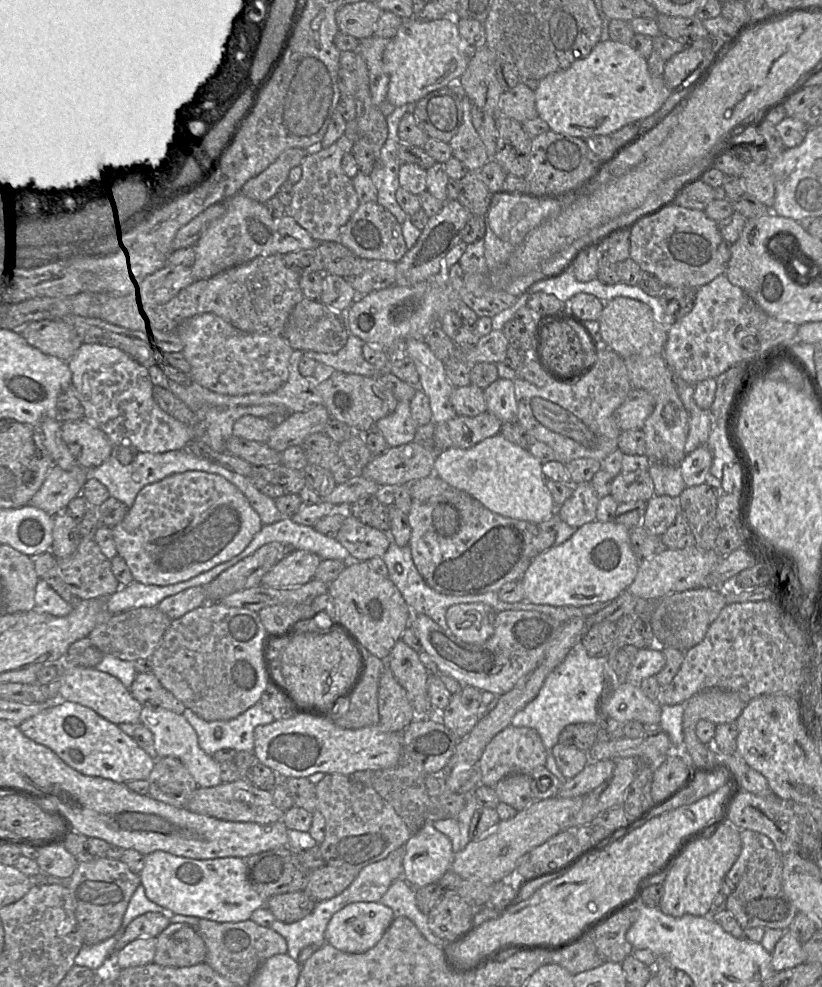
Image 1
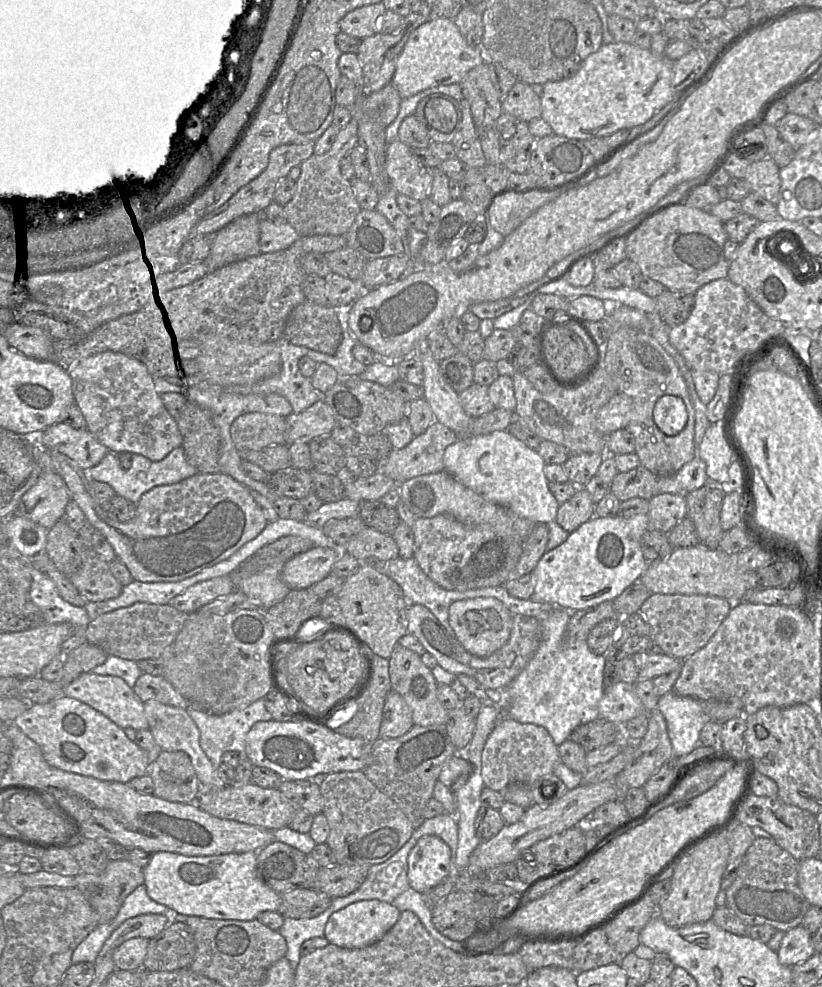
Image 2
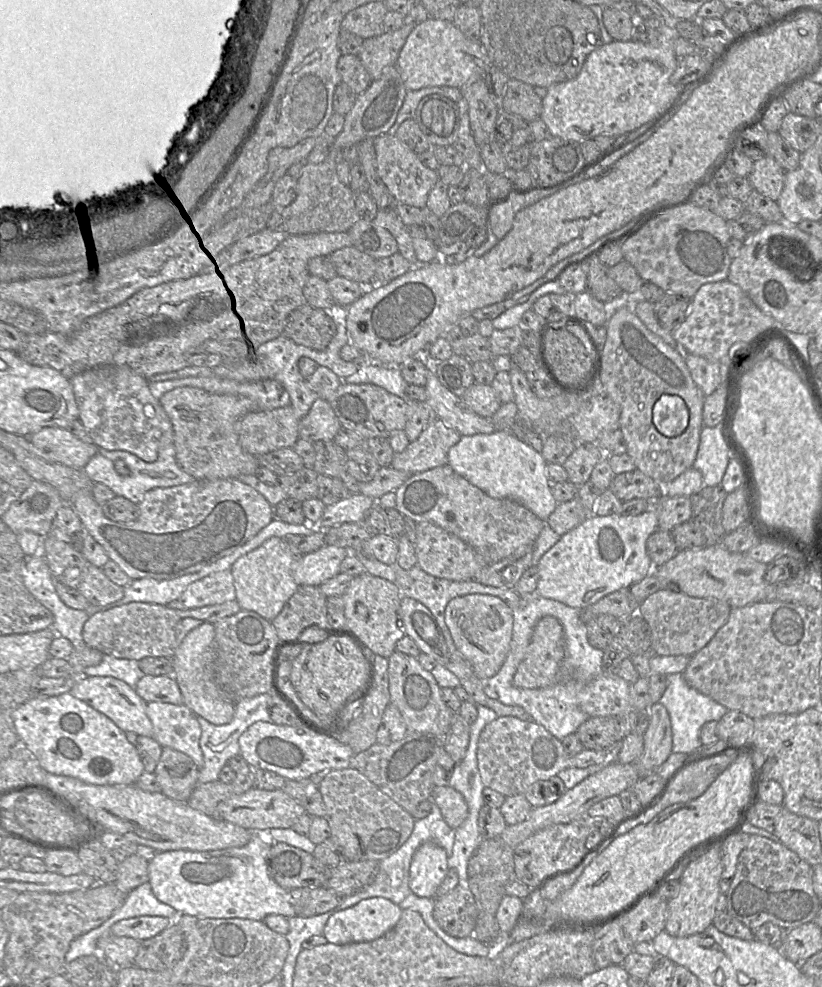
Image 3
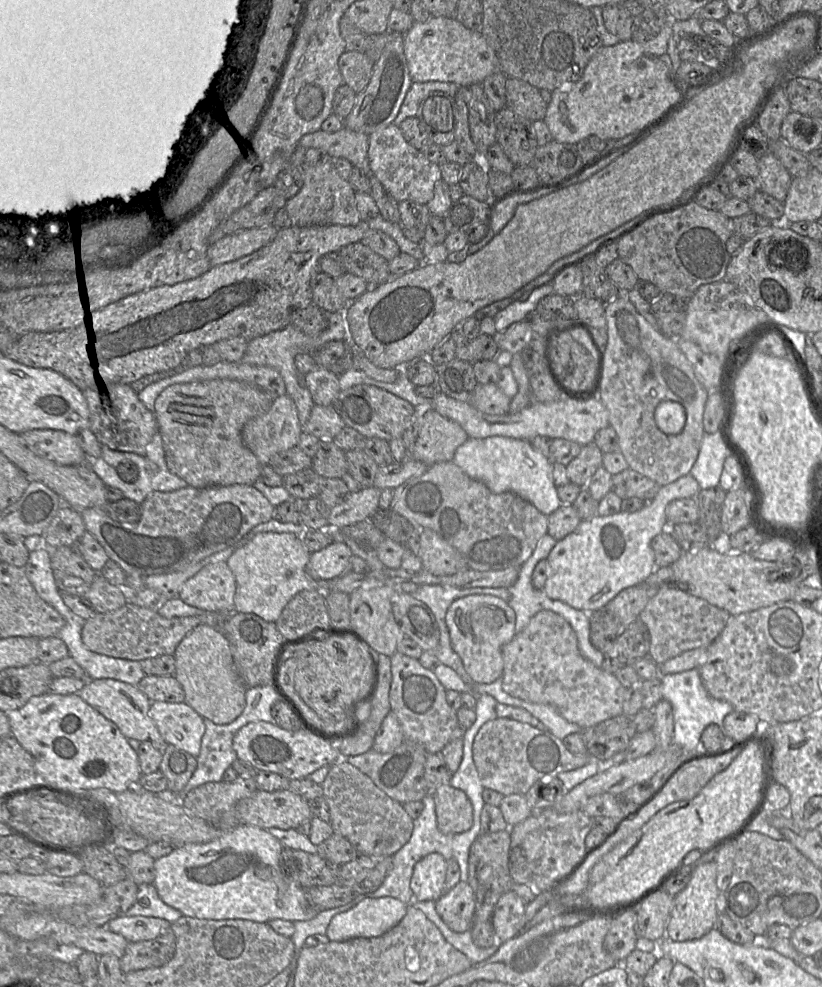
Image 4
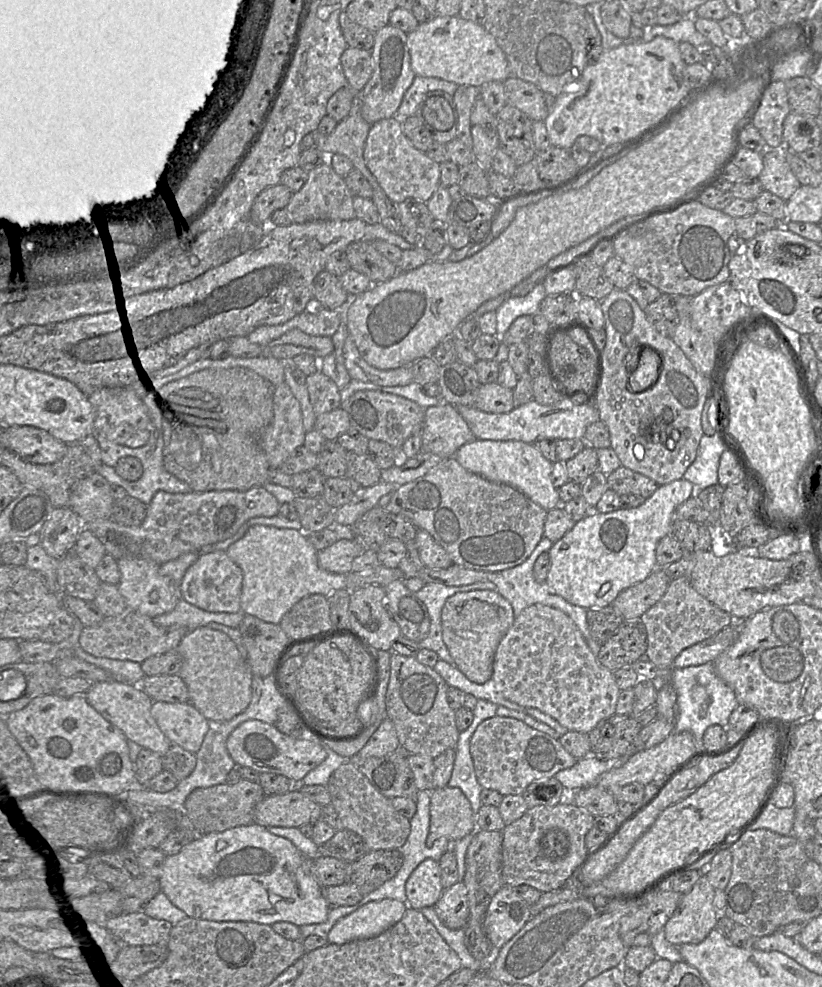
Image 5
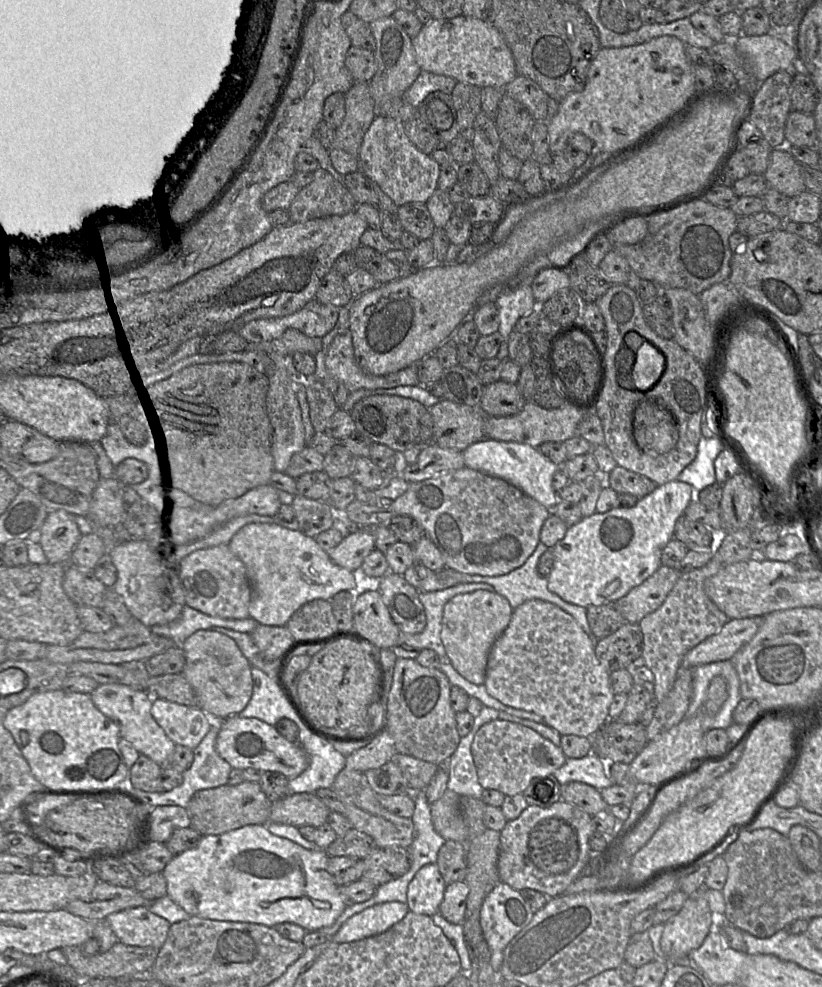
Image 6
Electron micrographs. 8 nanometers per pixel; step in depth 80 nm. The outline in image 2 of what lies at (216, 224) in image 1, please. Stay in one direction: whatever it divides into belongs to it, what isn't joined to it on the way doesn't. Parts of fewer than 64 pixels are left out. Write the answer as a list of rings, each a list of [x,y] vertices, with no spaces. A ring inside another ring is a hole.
[[[262,213],[239,217],[212,236],[210,253],[204,261],[209,271],[261,254]]]

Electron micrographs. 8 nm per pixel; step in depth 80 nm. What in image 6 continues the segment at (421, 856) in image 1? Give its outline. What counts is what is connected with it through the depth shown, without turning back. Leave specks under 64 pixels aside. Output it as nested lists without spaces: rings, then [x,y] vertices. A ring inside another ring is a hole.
[[[436,863],[424,865],[408,885],[406,904],[409,911],[427,916],[437,914],[446,886]]]

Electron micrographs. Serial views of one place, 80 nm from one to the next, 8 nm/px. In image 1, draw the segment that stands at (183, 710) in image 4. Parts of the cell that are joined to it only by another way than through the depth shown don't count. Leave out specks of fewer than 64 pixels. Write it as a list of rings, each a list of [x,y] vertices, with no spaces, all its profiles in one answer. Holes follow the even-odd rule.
[[[143,706],[140,723],[147,727],[154,736],[157,758],[168,756],[178,758],[188,769],[198,788],[215,787],[222,783],[220,764],[200,748],[196,731],[183,715],[161,707]]]

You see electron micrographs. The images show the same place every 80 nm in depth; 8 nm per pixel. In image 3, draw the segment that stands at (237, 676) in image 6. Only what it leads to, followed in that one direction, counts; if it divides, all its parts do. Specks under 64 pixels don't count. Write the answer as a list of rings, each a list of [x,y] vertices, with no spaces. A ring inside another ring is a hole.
[[[205,623],[192,629],[177,647],[173,660],[173,676],[183,696],[183,704],[197,716],[213,725],[221,726],[231,722],[235,713],[234,702],[219,688],[214,672],[215,660],[214,624]]]

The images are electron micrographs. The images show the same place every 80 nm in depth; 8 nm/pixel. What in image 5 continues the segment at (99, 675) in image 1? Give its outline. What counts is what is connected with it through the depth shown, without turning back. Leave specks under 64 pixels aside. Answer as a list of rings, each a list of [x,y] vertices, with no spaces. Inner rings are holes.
[[[116,681],[92,683],[85,693],[88,703],[107,721],[119,728],[128,740],[142,748],[163,756],[171,746],[171,742],[158,727],[151,715],[152,699],[139,687]]]

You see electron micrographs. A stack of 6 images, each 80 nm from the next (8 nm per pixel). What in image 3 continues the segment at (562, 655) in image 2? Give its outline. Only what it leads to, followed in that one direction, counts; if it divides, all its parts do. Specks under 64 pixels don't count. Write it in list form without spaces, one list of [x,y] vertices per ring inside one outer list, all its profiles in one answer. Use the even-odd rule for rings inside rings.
[[[536,589],[530,594],[519,595],[523,600],[526,601],[526,605],[524,607],[512,609],[514,617],[513,632],[505,662],[496,675],[491,678],[482,680],[483,687],[489,686],[494,689],[498,694],[497,699],[503,704],[522,707],[528,714],[531,715],[533,721],[535,721],[537,724],[542,725],[555,738],[562,741],[562,739],[564,739],[566,736],[576,733],[577,729],[582,725],[582,723],[584,723],[589,718],[588,715],[585,714],[577,705],[577,694],[586,683],[603,673],[603,651],[595,649],[589,644],[587,638],[587,627],[580,618],[581,610],[571,608],[553,599],[547,599],[538,596],[536,594]],[[544,616],[555,617],[560,621],[564,629],[564,658],[562,661],[562,674],[560,676],[560,681],[555,685],[541,689],[517,688],[512,683],[513,676],[517,670],[519,663],[525,655],[536,623]]]

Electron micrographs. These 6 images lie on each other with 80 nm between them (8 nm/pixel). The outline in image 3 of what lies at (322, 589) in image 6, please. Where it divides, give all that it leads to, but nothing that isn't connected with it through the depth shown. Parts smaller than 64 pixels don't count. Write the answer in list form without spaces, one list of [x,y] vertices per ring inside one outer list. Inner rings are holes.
[[[271,537],[258,548],[238,558],[230,571],[233,575],[235,600],[240,609],[256,612],[272,621],[299,587],[292,576],[296,560],[286,540],[280,537]]]

